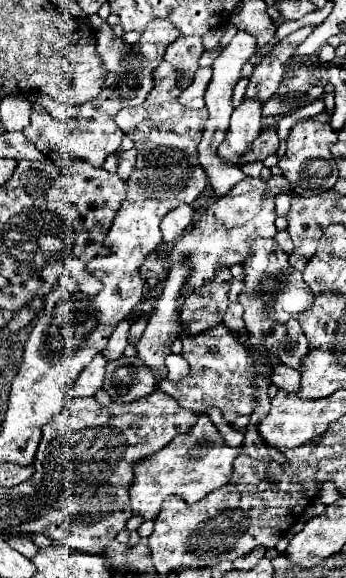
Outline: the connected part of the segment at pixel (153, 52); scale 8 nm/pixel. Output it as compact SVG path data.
M153 19L147 25L145 33L141 35L141 41L135 45L127 45L119 37L113 35L111 25L103 23L101 29L97 31L97 51L109 69L103 91L95 99L81 105L79 117L71 119L71 121L53 119L47 111L41 111L37 107L31 115L31 125L23 133L51 161L83 159L93 167L101 167L103 161L107 159L107 155L111 155L119 149L121 139L123 139L123 131L119 131L119 127L115 123L115 115L125 107L139 105L145 101L145 97L149 95L149 91L153 87L153 77L151 77L153 69L159 65L159 61L163 61L165 49L179 37L181 37L181 33L173 27L173 23L169 19Z

